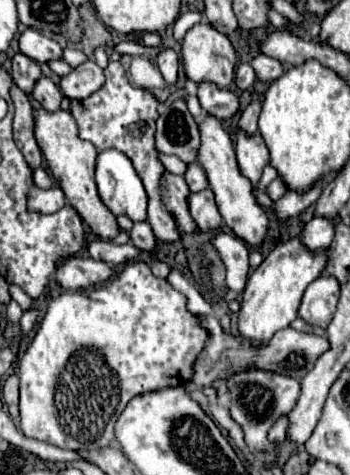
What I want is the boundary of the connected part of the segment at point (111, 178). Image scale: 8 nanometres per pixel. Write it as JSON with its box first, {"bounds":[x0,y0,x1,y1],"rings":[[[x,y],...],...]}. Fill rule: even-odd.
{"bounds":[96,149,148,221],"rings":[[[118,149],[100,151],[98,163],[96,163],[96,183],[102,203],[114,213],[114,215],[126,215],[132,221],[146,221],[146,209],[148,209],[148,195],[146,189],[134,171],[132,161]]]}

